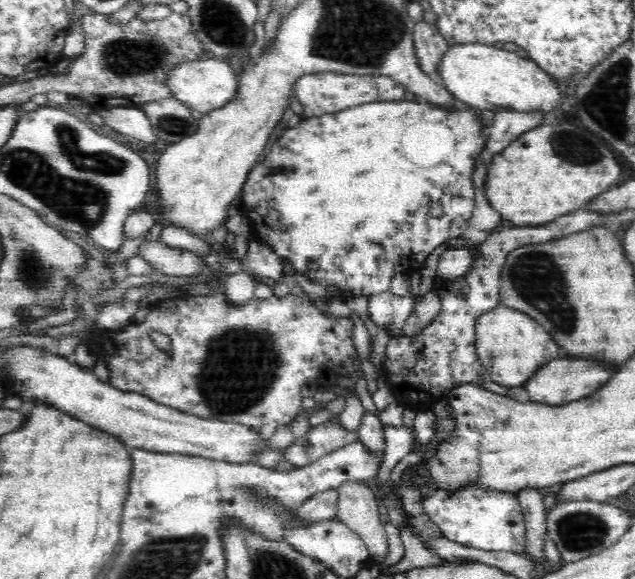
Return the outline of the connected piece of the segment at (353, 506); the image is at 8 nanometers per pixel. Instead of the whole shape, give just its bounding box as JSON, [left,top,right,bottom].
[337,480,388,563]

